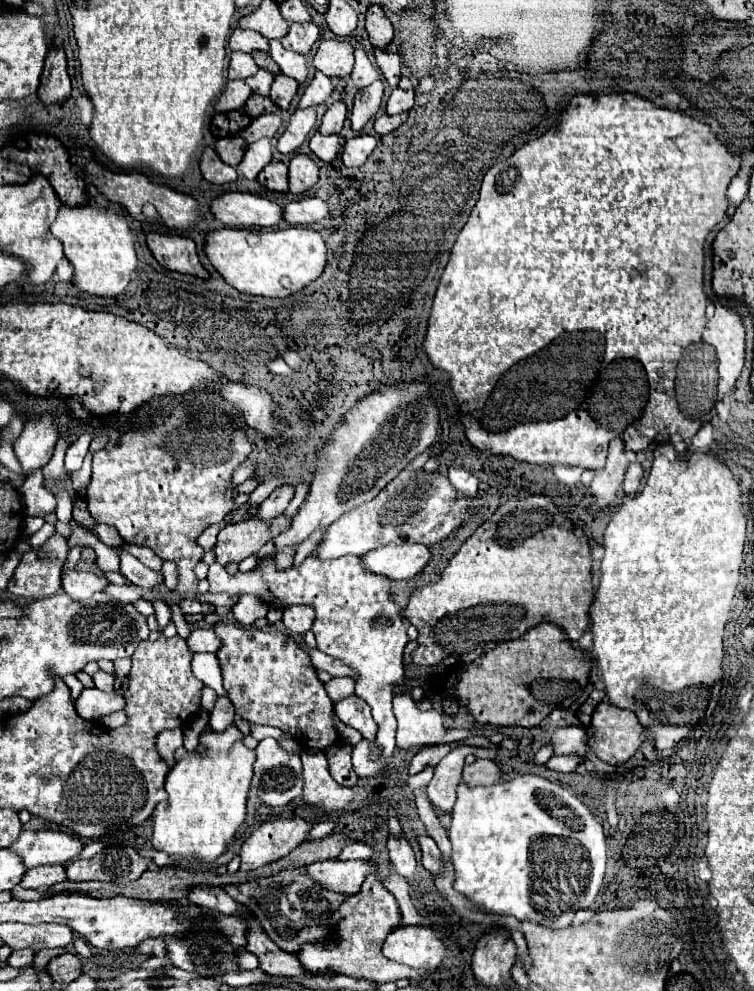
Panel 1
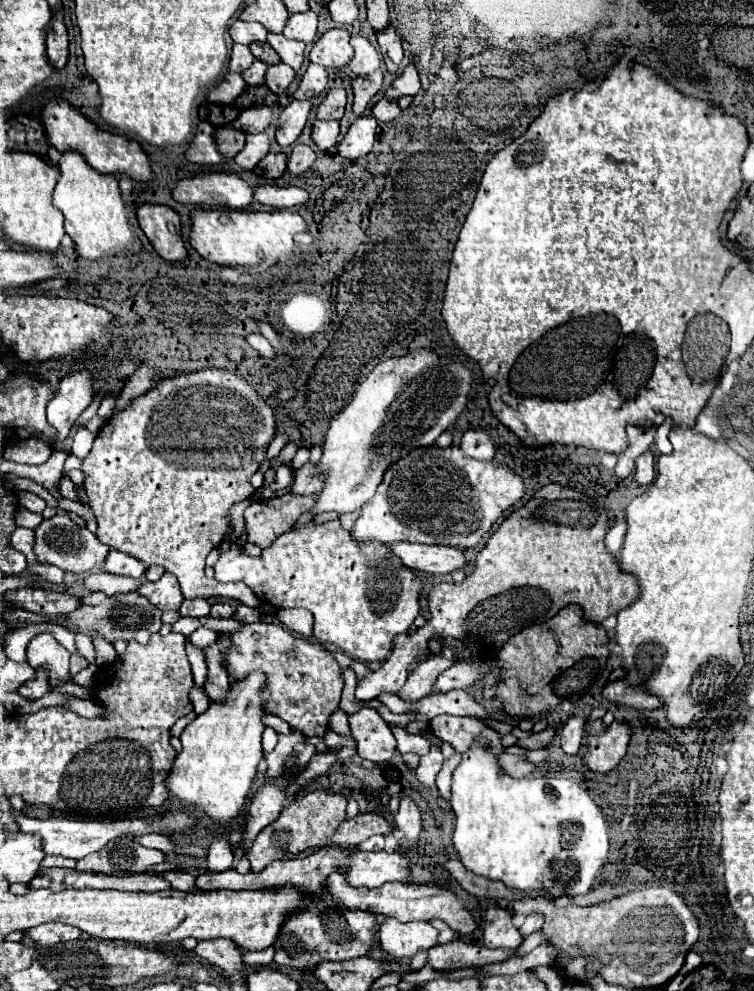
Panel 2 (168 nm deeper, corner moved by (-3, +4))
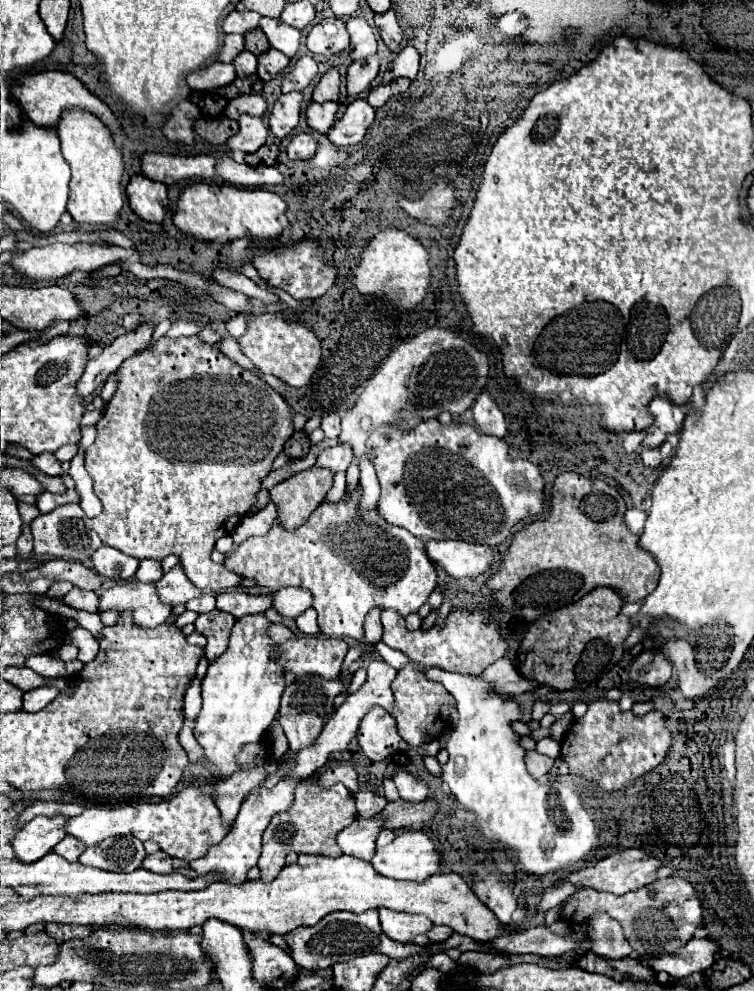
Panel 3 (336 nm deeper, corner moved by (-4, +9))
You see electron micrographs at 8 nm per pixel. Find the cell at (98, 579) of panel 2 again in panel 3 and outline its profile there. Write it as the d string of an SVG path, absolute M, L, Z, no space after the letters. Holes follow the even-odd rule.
M144 559L144 561L140 563L138 573L134 575L134 579L140 581L140 583L156 583L162 575L164 575L164 573L162 573L160 561L148 561L148 559Z

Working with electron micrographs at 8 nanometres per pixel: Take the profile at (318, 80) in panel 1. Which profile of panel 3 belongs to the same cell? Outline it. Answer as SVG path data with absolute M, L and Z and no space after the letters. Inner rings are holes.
M300 57L294 71L288 73L288 77L282 83L282 93L290 91L304 91L314 79L318 77L318 65L312 57Z

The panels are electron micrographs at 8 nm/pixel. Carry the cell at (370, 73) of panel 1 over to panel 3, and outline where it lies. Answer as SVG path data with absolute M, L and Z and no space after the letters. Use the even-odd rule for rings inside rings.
M352 17L348 19L348 33L350 33L350 57L354 61L368 59L370 55L376 53L376 37L366 23L364 17Z

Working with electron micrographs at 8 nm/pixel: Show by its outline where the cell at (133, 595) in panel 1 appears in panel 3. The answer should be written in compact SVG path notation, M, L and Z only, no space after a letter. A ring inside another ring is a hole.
M180 565L172 567L160 581L156 581L156 593L160 601L166 601L166 605L188 603L190 599L202 595L202 591L188 581Z

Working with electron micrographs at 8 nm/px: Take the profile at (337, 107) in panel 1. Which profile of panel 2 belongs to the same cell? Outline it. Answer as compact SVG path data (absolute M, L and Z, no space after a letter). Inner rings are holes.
M331 88L327 96L317 106L317 118L319 120L341 120L345 110L345 90L343 88Z

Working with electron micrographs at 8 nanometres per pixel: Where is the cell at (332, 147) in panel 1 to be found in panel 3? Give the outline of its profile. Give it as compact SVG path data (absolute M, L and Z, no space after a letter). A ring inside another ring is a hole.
M310 103L306 117L308 117L308 125L320 133L320 135L328 135L332 125L336 123L336 103Z

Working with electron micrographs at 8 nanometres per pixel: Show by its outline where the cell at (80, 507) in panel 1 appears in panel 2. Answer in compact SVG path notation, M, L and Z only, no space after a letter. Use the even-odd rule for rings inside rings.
M63 476L61 480L59 480L59 484L57 484L57 490L61 492L61 496L63 498L71 498L71 500L77 500L77 492L75 492L75 484L67 478L67 476Z

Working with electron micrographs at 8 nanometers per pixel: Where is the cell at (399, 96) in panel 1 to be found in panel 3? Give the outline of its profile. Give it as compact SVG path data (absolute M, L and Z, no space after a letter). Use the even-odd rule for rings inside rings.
M404 47L396 57L394 61L390 63L386 75L384 75L384 83L392 83L394 79L398 77L406 77L410 81L416 79L416 73L418 73L418 61L420 61L420 55L414 47Z

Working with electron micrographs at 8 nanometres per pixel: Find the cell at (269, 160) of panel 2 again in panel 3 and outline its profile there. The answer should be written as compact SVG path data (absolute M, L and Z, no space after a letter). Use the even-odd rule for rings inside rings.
M264 145L254 155L246 155L246 163L252 165L252 167L258 167L258 165L274 165L278 153L280 153L280 149L276 145Z

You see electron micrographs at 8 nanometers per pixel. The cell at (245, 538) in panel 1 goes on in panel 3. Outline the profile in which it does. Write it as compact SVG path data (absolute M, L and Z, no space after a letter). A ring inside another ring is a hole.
M314 467L300 471L270 489L270 501L278 511L278 525L288 531L298 529L324 501L328 489L332 487L332 477L334 475L328 469Z

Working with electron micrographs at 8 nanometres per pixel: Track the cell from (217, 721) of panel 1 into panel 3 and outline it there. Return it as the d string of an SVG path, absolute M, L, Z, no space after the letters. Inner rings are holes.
M218 609L204 613L196 619L196 623L194 623L196 631L208 639L208 645L204 647L204 657L210 663L216 661L228 649L230 631L232 631L234 623L236 623L236 619L230 613L224 613Z

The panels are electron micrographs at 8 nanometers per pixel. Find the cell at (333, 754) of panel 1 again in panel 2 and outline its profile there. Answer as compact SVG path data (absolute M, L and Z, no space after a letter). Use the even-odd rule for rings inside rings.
M329 728L325 732L325 744L327 744L327 748L343 748L343 746L353 746L355 748L355 740L353 738L343 738L343 736L335 734Z

